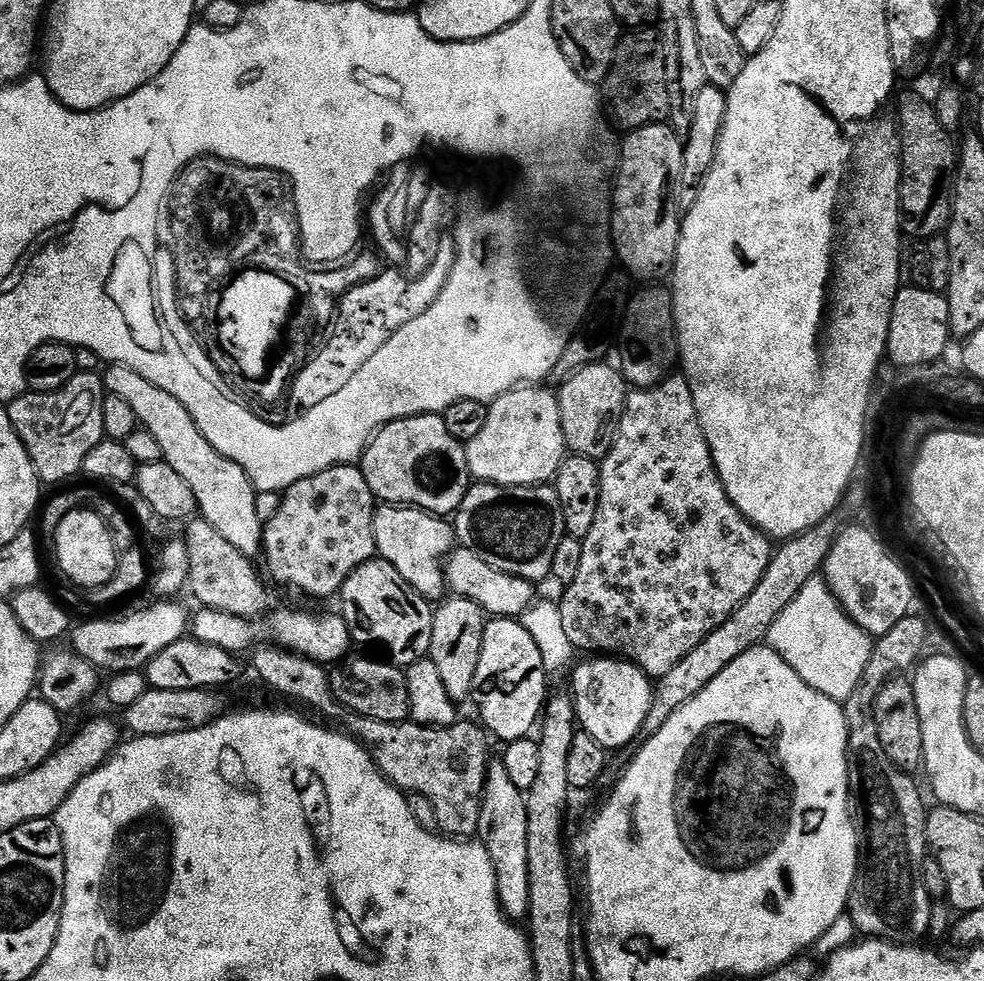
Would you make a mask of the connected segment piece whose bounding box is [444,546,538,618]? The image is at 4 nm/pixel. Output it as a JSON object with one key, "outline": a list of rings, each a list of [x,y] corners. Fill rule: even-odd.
{"outline":[[[453,547],[444,562],[444,582],[447,591],[453,597],[461,596],[474,602],[489,617],[520,618],[524,611],[537,599],[537,585],[526,578],[518,578],[514,574],[506,574],[502,570],[494,570],[488,563],[482,562],[474,550]]]}

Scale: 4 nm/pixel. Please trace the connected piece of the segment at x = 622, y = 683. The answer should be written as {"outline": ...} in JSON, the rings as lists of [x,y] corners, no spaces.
{"outline":[[[588,658],[585,660],[588,660],[585,664],[578,665],[577,663],[571,669],[573,672],[570,695],[576,701],[576,719],[579,727],[589,732],[604,748],[609,750],[624,748],[636,735],[644,732],[646,714],[650,714],[653,681],[637,664],[629,664],[626,660],[619,658]]]}

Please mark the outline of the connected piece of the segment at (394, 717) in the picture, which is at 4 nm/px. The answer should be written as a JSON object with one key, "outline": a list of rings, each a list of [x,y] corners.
{"outline":[[[349,655],[347,658],[339,661],[339,663],[329,671],[330,686],[332,687],[332,692],[336,695],[336,701],[349,713],[365,716],[378,722],[398,722],[402,724],[405,723],[410,716],[408,678],[405,669],[396,667],[395,664],[389,662],[387,659],[384,660],[371,660],[368,656]]]}

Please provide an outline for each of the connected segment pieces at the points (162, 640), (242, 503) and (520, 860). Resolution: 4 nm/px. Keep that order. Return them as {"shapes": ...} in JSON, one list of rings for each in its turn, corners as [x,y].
{"shapes":[[[[156,602],[153,608],[144,608],[121,620],[92,620],[71,633],[71,647],[97,670],[108,671],[108,674],[115,673],[117,668],[122,672],[144,670],[154,655],[161,654],[171,643],[183,639],[189,631],[190,612],[176,603],[180,602]]],[[[108,364],[102,375],[105,393],[124,399],[132,407],[137,425],[154,434],[164,455],[164,461],[174,466],[174,471],[189,484],[190,490],[194,490],[196,507],[202,519],[210,522],[210,526],[214,526],[214,530],[218,530],[222,538],[238,546],[242,554],[253,558],[259,557],[264,547],[264,524],[260,523],[257,517],[257,491],[252,487],[250,478],[244,473],[242,466],[218,454],[218,450],[210,446],[202,430],[198,430],[194,418],[190,418],[186,406],[182,406],[182,402],[178,402],[174,394],[158,390],[154,382],[146,382],[146,378],[130,370],[130,366]]],[[[489,759],[482,814],[478,818],[478,840],[490,854],[490,862],[494,866],[498,904],[513,922],[527,921],[530,910],[530,857],[524,797],[525,793],[520,792],[518,786],[514,786],[513,780],[508,777],[503,759]]]]}

